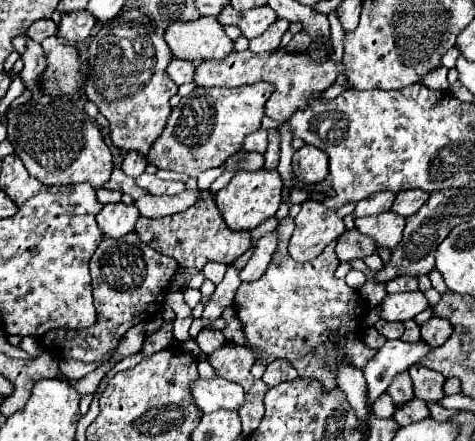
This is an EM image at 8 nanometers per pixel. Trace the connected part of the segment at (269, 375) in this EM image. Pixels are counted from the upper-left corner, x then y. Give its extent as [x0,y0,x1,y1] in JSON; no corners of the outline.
[263,359,297,387]

